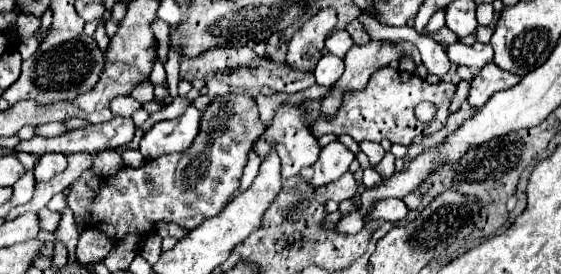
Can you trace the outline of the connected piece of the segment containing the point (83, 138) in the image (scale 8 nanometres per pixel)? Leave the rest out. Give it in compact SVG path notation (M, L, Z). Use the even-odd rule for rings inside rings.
M113 116L111 120L103 124L91 124L79 130L71 130L67 134L61 134L57 138L31 138L21 140L17 144L17 150L35 152L35 154L47 154L47 152L63 152L63 154L75 154L75 152L103 152L107 148L115 146L127 146L135 136L135 124L131 118Z

